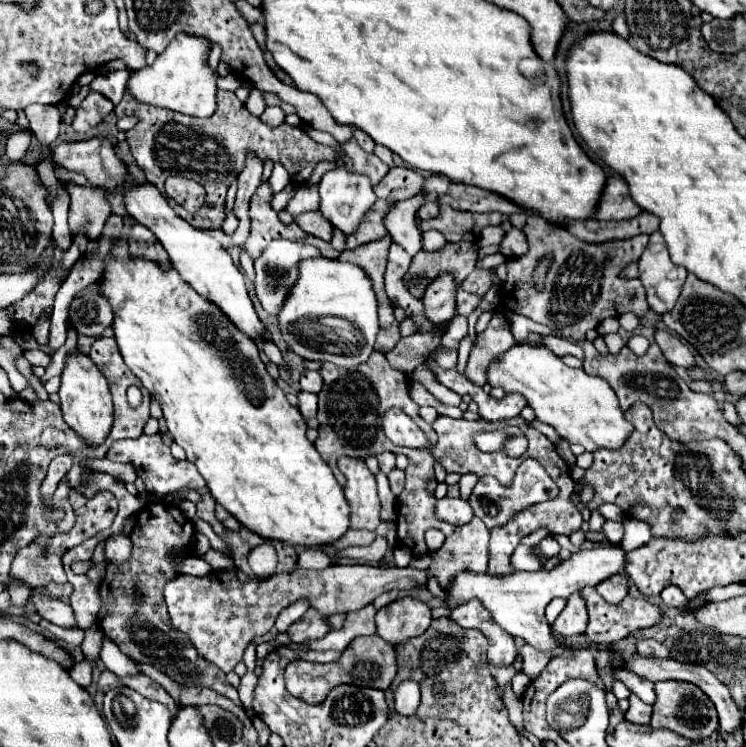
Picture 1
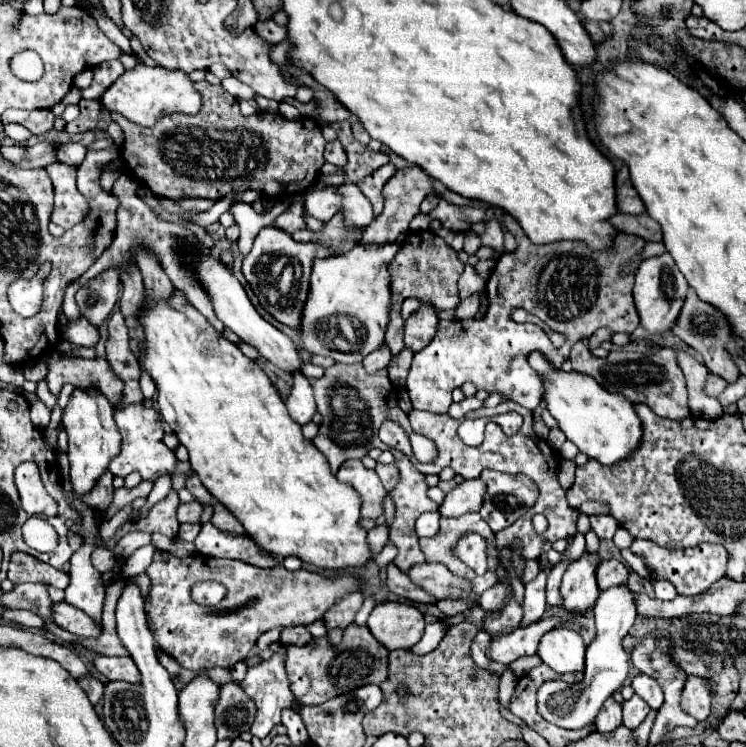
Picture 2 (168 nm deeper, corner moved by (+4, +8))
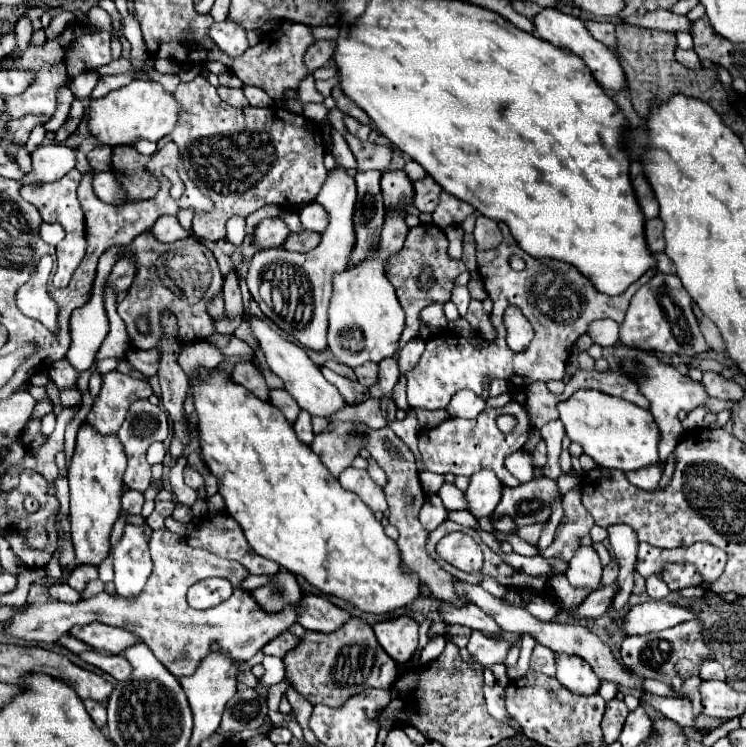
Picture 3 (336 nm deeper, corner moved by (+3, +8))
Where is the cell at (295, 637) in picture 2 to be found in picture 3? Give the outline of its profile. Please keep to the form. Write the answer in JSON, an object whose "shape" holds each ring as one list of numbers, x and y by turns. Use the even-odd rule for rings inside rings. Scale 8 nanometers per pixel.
{"shape":[[285,631,285,633,277,635,273,641,269,641,261,651,265,655,273,655,273,657,281,657,283,659,291,649,295,649,297,643,299,643,299,639,295,635,291,635,289,631]]}

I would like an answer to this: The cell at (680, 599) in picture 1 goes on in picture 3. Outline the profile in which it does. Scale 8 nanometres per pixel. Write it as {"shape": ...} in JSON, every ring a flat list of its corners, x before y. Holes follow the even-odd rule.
{"shape":[[649,577,647,579,647,593,651,599,665,599,669,595,667,585,663,585,663,581,659,577]]}

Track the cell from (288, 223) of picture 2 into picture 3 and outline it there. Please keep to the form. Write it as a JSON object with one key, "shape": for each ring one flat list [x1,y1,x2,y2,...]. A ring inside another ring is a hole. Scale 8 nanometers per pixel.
{"shape":[[261,219,255,235,253,235,253,247,263,251,263,249,271,249,271,247,281,247,283,241,287,239,289,229,285,227,285,223,281,219]]}

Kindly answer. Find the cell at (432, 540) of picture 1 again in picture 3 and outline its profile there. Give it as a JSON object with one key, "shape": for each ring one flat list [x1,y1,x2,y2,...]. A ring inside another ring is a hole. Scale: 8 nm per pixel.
{"shape":[[437,495,427,497,427,501,421,507,419,519,421,519,421,525,427,531,435,531,447,519,447,511,445,511,445,507,443,507,443,503,441,503,441,499]]}

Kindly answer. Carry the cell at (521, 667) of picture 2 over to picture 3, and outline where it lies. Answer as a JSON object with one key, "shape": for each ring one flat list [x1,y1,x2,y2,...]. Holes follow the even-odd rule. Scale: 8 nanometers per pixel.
{"shape":[[537,643,531,655,531,669,547,677,555,677,555,653,551,653,551,649]]}

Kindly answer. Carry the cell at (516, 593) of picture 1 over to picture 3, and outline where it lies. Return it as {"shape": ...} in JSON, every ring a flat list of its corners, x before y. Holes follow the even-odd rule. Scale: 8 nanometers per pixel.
{"shape":[[557,655,557,679,563,687,577,695,595,695,601,687,599,677,591,673,587,661,575,655]]}

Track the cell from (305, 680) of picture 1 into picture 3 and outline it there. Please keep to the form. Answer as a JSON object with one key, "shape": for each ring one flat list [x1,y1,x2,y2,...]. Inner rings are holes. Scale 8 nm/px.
{"shape":[[351,617,335,633,307,631,299,645,285,655,283,663,291,687,313,705,323,703,329,707,341,707,351,695,371,687,389,689,397,679,397,663,391,661,377,643,371,625,357,617]]}

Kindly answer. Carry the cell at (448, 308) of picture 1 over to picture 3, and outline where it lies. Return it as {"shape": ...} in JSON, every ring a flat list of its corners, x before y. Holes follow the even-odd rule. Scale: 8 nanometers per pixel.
{"shape":[[415,337,415,339,411,339,411,341,399,351,399,361,397,361,397,365,399,365,401,375,405,375,407,371,411,371,411,369,419,363,419,357,421,357,423,349,425,349,425,341,421,341,419,337]]}

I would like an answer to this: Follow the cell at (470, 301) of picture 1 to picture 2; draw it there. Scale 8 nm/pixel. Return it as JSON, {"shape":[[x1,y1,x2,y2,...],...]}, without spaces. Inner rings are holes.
{"shape":[[410,231,400,247,400,251,396,253,394,261,388,265,388,273,390,273,390,323,386,329,386,343,390,347,392,353,400,353,404,347,404,319,400,317,400,307,402,301,406,297,416,297,420,301,428,301,432,303,438,311,446,311,446,309,454,309,460,303,458,297,458,277,464,271,464,263,458,259,458,253,446,245,438,235,430,233,430,231]]}

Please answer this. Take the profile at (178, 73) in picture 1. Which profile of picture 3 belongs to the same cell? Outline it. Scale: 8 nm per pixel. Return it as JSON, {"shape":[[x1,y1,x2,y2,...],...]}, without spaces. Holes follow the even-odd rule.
{"shape":[[135,79,131,85,125,85,123,89,115,89,103,99,91,99,87,129,101,145,107,147,133,145,135,141,141,139,159,141,175,127,177,113,179,113,179,105,175,97,163,91,159,83]]}

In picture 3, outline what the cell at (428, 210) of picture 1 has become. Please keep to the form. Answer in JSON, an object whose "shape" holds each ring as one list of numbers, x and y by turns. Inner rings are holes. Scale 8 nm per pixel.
{"shape":[[427,177,423,181,413,183,413,189,415,189,415,197,413,197,415,207,421,213,433,213,435,207,437,207,437,203,439,203,441,187,431,177]]}

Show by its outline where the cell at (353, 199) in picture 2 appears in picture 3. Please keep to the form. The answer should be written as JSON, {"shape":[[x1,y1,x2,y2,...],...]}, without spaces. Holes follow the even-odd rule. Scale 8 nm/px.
{"shape":[[337,165,335,169,329,171,323,183,321,195,315,199,315,202,321,203,329,214,329,224,321,237,321,243,309,253,291,253,291,251,285,251,283,247,257,251,247,273,249,291,253,299,257,301,257,305,261,307,261,311,265,313,265,317,269,317,277,327,281,327,287,335,291,335,301,347,309,347,319,353,327,351,327,307,331,301,333,275,345,269,347,257,351,255,351,245,355,243,353,221,351,221,355,199,357,199,357,189,355,189,353,177,347,175,345,167],[271,275,273,275,273,287,275,287,275,279,281,281,279,289,283,293,285,305,279,311,269,307,259,295,261,283,265,279,271,279]]}

